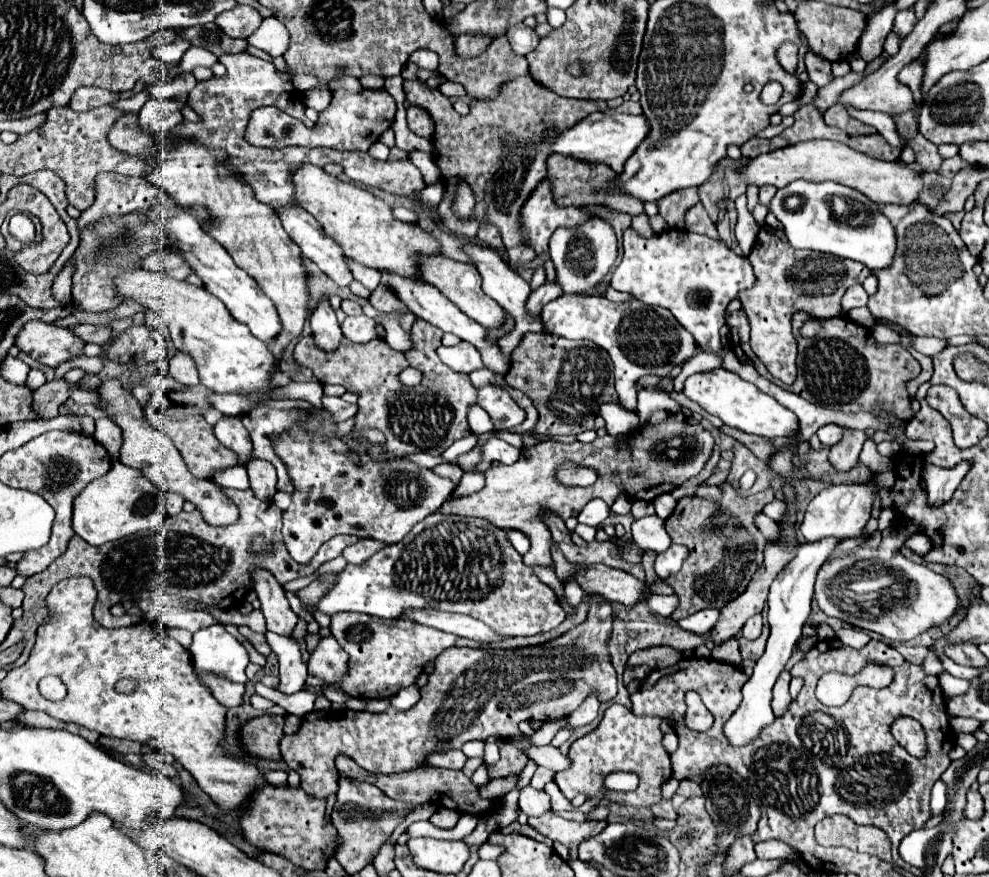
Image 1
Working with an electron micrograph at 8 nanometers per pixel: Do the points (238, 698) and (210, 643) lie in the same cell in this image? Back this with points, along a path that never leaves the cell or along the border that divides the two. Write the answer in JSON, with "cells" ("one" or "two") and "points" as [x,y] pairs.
{"cells":"two","points":[[197,671],[207,672],[213,674],[214,676],[223,677],[223,679],[230,680],[230,682],[238,683]]}

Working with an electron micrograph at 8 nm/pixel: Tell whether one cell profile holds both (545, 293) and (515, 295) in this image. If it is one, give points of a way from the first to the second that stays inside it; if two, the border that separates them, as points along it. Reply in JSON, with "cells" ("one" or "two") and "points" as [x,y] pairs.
{"cells":"two","points":[[531,291],[531,294],[530,296],[528,296],[528,299],[525,303],[525,309],[526,312],[532,318],[539,317]]}

